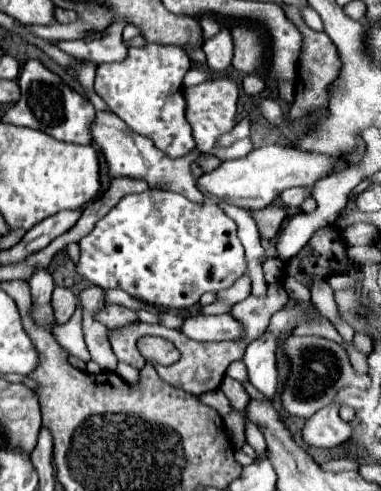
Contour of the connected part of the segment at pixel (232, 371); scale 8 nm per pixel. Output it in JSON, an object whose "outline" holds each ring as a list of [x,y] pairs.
{"outline":[[[237,360],[231,363],[227,368],[226,375],[242,383],[248,381],[247,369],[242,360]]]}

